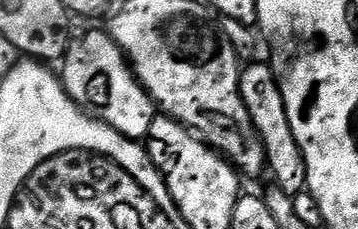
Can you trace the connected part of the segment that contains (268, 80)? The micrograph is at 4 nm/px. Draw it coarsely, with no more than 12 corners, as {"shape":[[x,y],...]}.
{"shape":[[248,63],[239,76],[274,186],[307,190],[274,70]]}

